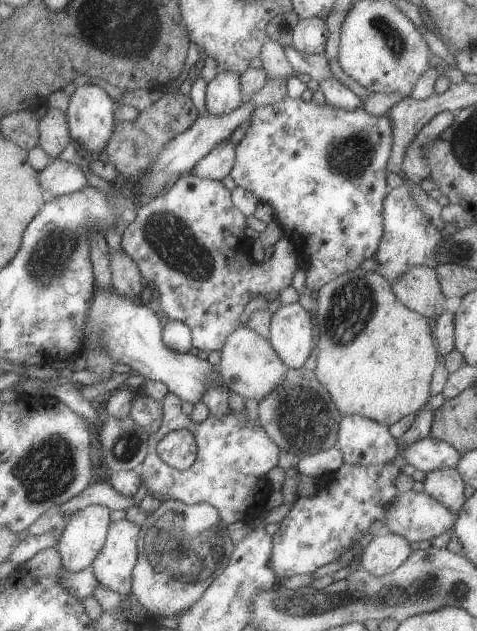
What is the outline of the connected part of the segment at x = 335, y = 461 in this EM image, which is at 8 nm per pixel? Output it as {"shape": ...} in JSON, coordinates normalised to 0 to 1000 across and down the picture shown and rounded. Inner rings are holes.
{"shape":[[[706,708],[667,715],[656,721],[642,721],[623,739],[625,751],[656,756],[662,761],[681,759],[721,735],[717,718]]]}

